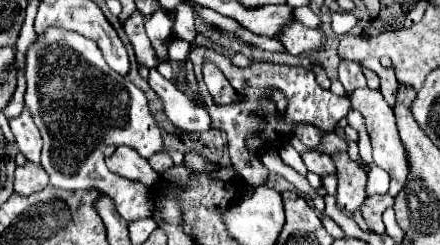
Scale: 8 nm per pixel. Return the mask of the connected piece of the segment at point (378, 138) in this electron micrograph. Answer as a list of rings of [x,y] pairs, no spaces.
[[[369,86],[359,88],[353,92],[351,106],[363,114],[365,126],[367,132],[369,132],[371,144],[373,144],[373,164],[389,172],[389,176],[391,176],[389,194],[397,196],[405,185],[405,178],[409,174],[409,166],[407,166],[407,160],[405,160],[405,148],[401,148],[401,140],[397,140],[393,108],[385,102],[385,98],[383,98],[383,94],[379,90],[371,90]]]

